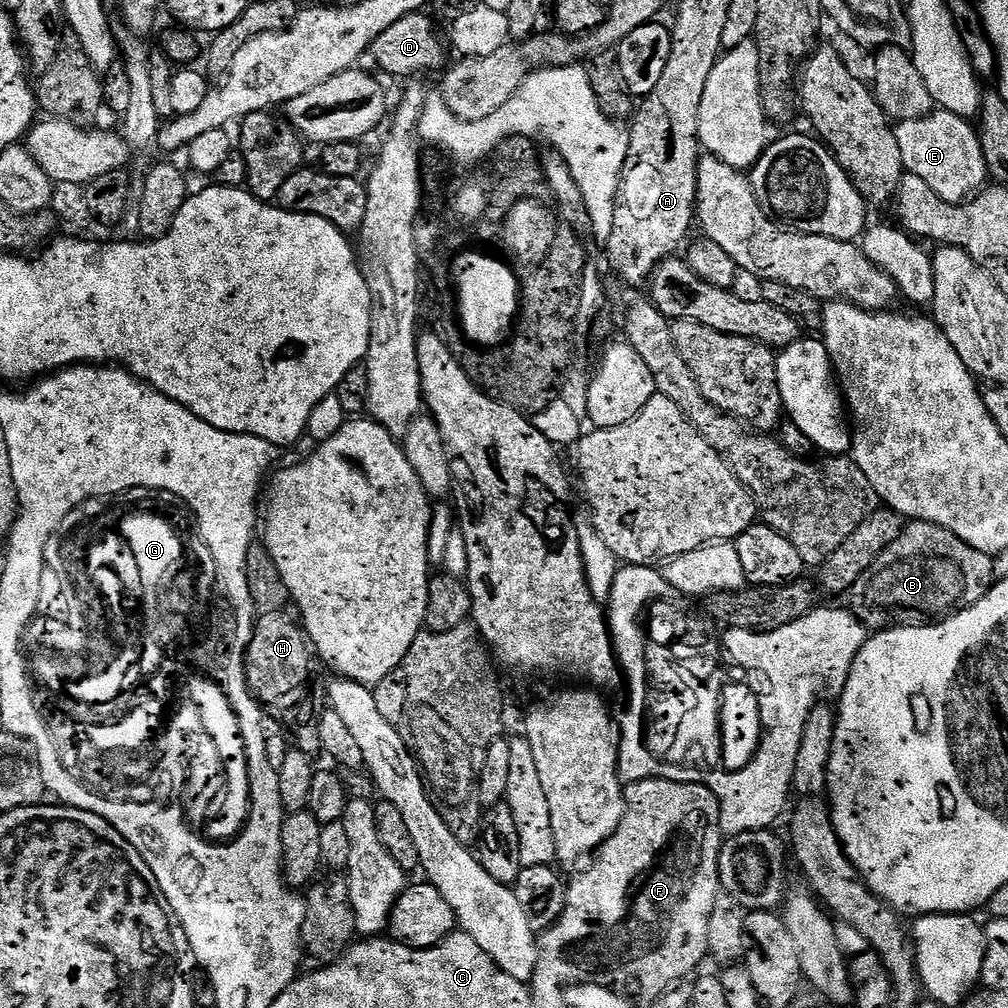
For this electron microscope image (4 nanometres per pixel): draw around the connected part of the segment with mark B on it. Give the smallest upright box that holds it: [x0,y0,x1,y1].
[850,520,994,630]

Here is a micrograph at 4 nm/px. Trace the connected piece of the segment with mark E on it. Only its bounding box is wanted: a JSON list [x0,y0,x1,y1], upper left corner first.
[895,110,989,204]

